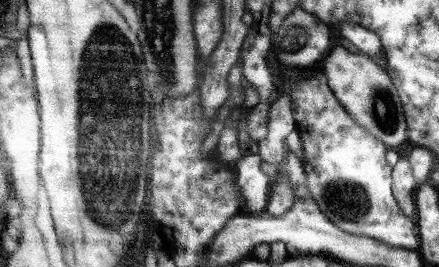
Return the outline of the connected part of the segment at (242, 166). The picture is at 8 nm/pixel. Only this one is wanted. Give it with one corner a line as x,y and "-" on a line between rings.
259,154
243,156
235,165
236,183
246,202
247,215
256,215
268,209
272,180
261,169

